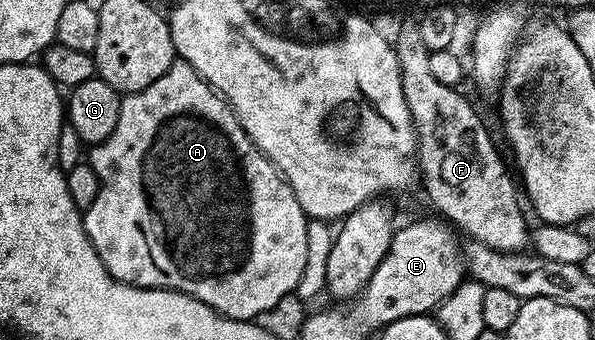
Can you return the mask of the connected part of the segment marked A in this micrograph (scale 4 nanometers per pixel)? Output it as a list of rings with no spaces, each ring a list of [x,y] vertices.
[[[183,61],[173,62],[170,69],[166,69],[166,73],[162,73],[162,77],[158,77],[158,81],[154,81],[150,85],[146,85],[146,89],[141,91],[133,91],[125,94],[120,100],[120,112],[118,113],[118,125],[114,125],[114,133],[110,133],[110,137],[106,141],[95,144],[91,148],[92,151],[87,152],[86,162],[94,169],[94,173],[98,175],[100,188],[98,195],[94,197],[94,205],[90,205],[83,212],[84,216],[84,231],[90,237],[90,241],[94,245],[94,249],[98,253],[98,257],[102,257],[102,265],[109,271],[112,276],[118,281],[129,283],[135,287],[157,287],[163,291],[181,291],[190,297],[194,297],[198,301],[202,301],[206,305],[210,305],[210,309],[214,309],[220,315],[226,316],[228,319],[242,319],[245,321],[255,321],[258,313],[263,313],[266,309],[271,309],[277,301],[282,301],[282,297],[293,294],[297,290],[296,286],[306,279],[304,270],[306,269],[306,229],[310,222],[307,215],[305,215],[302,205],[298,205],[298,197],[294,197],[294,189],[290,189],[290,185],[284,180],[284,176],[276,170],[273,163],[266,158],[257,147],[252,144],[252,138],[248,136],[242,129],[242,125],[236,120],[236,114],[228,106],[227,101],[224,100],[223,95],[212,90],[212,86],[205,81],[203,77],[193,69],[189,63]]]

